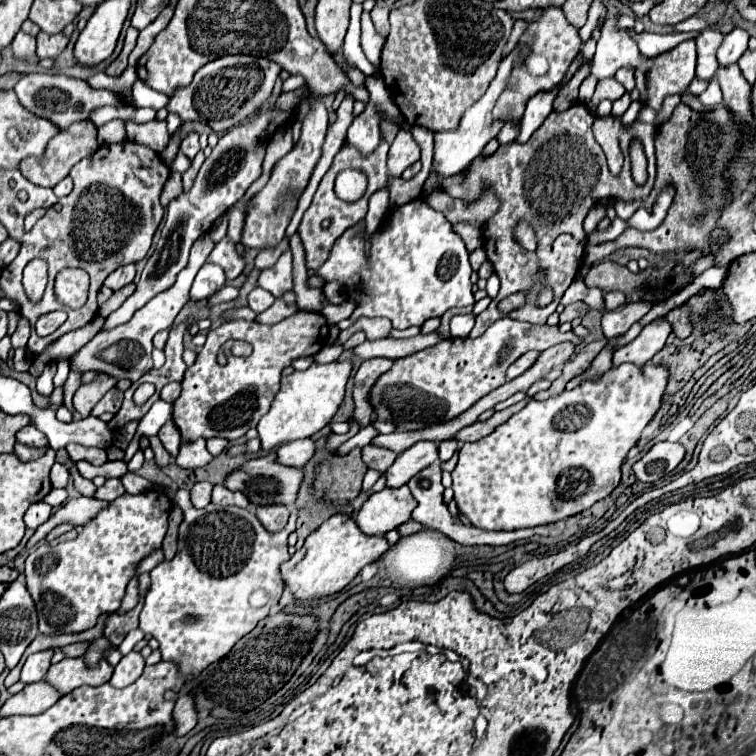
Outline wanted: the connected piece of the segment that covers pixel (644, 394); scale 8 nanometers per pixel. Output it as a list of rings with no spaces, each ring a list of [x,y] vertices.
[[[624,363],[606,371],[598,381],[584,381],[580,387],[546,401],[530,401],[484,439],[462,445],[458,463],[452,471],[452,489],[458,511],[474,527],[484,531],[514,531],[550,525],[590,509],[596,501],[608,497],[620,483],[620,467],[628,451],[640,439],[642,429],[658,411],[666,381],[666,367],[648,363],[642,371],[632,363]]]

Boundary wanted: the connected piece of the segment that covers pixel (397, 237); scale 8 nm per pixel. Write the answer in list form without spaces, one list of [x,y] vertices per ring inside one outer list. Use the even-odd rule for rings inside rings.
[[[422,199],[394,207],[390,217],[370,235],[368,243],[370,249],[366,251],[366,221],[360,221],[336,239],[336,247],[332,247],[328,261],[316,271],[322,279],[344,285],[348,299],[356,301],[354,313],[338,323],[340,329],[348,329],[360,317],[386,317],[392,321],[394,329],[408,329],[412,325],[422,325],[428,317],[440,317],[452,307],[474,305],[476,299],[470,281],[472,267],[468,261],[468,249],[460,235],[452,229],[452,223],[448,223],[440,211],[434,211]]]

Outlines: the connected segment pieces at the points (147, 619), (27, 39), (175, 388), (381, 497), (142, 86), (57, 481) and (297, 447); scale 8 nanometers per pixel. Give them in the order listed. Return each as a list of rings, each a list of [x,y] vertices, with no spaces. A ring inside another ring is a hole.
[[[180,489],[176,493],[176,503],[184,513],[178,531],[178,553],[172,561],[164,561],[150,571],[152,585],[146,595],[144,609],[140,613],[140,629],[146,635],[152,635],[160,643],[160,653],[164,661],[178,665],[182,675],[198,675],[208,665],[222,659],[230,649],[250,633],[258,621],[270,615],[272,607],[278,605],[284,591],[284,581],[280,577],[280,565],[290,559],[288,553],[288,535],[296,530],[297,510],[293,509],[286,529],[278,533],[268,533],[256,515],[240,507],[220,507],[206,505],[196,509],[190,501],[190,491]],[[252,595],[262,595],[262,601],[256,603]],[[186,615],[196,617],[196,621],[184,621]]]
[[[20,31],[14,41],[12,41],[12,51],[14,51],[14,57],[20,59],[20,61],[28,61],[28,63],[36,63],[38,57],[36,57],[36,37]]]
[[[171,382],[163,387],[160,398],[166,402],[173,403],[181,392],[180,382]]]
[[[407,484],[398,489],[386,487],[364,501],[354,521],[366,535],[384,535],[406,523],[417,504]]]
[[[141,79],[134,83],[132,96],[137,107],[151,107],[156,111],[165,108],[169,101],[166,95],[154,91]]]
[[[54,463],[52,471],[50,471],[50,481],[52,481],[52,487],[66,487],[68,479],[70,479],[68,469],[66,469],[62,463]]]
[[[298,439],[282,445],[278,451],[278,461],[290,467],[302,467],[314,457],[314,439]]]

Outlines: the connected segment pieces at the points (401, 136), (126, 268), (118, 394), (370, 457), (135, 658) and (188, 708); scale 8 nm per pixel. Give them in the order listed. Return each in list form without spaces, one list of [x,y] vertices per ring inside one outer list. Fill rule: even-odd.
[[[400,129],[388,151],[388,173],[392,177],[400,177],[404,169],[416,163],[418,159],[420,159],[418,143],[412,139],[410,131]]]
[[[122,265],[122,267],[118,267],[116,271],[112,271],[112,273],[106,277],[104,285],[110,287],[112,291],[116,291],[116,289],[128,285],[128,283],[134,279],[134,275],[136,275],[136,265]]]
[[[116,387],[112,388],[96,404],[91,412],[91,415],[99,417],[106,412],[116,414],[122,405],[123,398],[124,393],[121,390]]]
[[[366,445],[362,449],[362,459],[368,465],[368,469],[374,469],[374,471],[382,473],[382,471],[386,471],[396,461],[396,455],[392,451],[388,451],[388,449]]]
[[[132,651],[126,657],[122,657],[122,661],[114,667],[114,675],[112,675],[112,679],[108,683],[112,687],[116,687],[116,689],[128,687],[142,675],[144,665],[146,665],[144,657],[140,653],[136,653],[136,651]]]
[[[180,695],[176,705],[174,705],[174,711],[172,711],[172,719],[176,723],[176,731],[174,735],[182,737],[186,735],[188,731],[194,729],[196,725],[196,709],[194,709],[194,701],[190,695]]]

